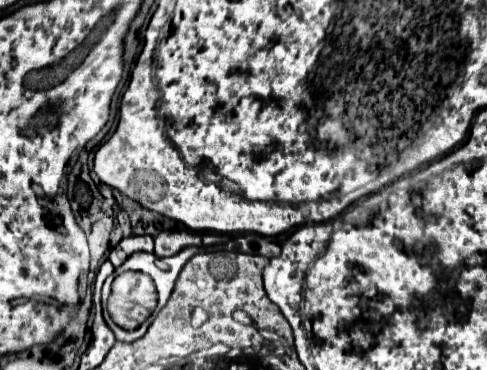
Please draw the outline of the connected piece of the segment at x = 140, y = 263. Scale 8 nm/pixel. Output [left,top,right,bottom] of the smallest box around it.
[116,246,200,308]

